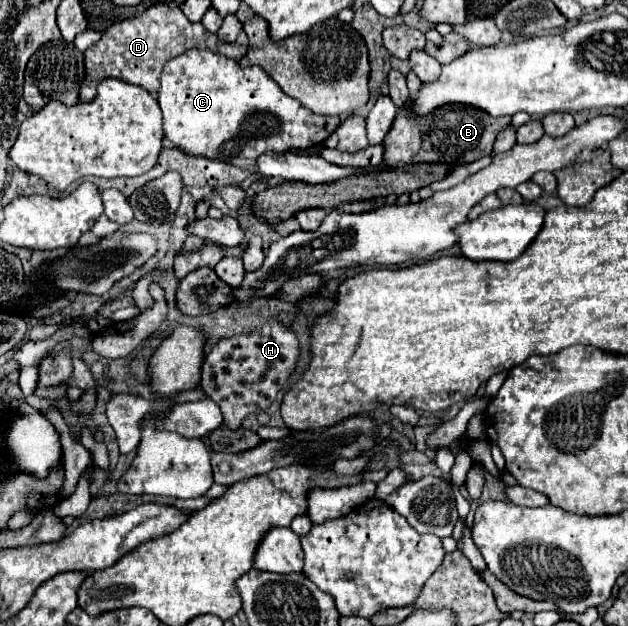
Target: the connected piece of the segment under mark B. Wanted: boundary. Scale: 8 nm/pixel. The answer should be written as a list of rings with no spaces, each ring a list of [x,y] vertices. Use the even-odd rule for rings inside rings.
[[[404,108],[398,110],[390,132],[384,138],[384,162],[388,166],[396,164],[416,164],[416,162],[474,162],[482,156],[492,154],[492,144],[496,134],[510,124],[510,118],[490,118],[480,110],[472,108],[436,108],[432,114],[422,118],[412,118]]]

